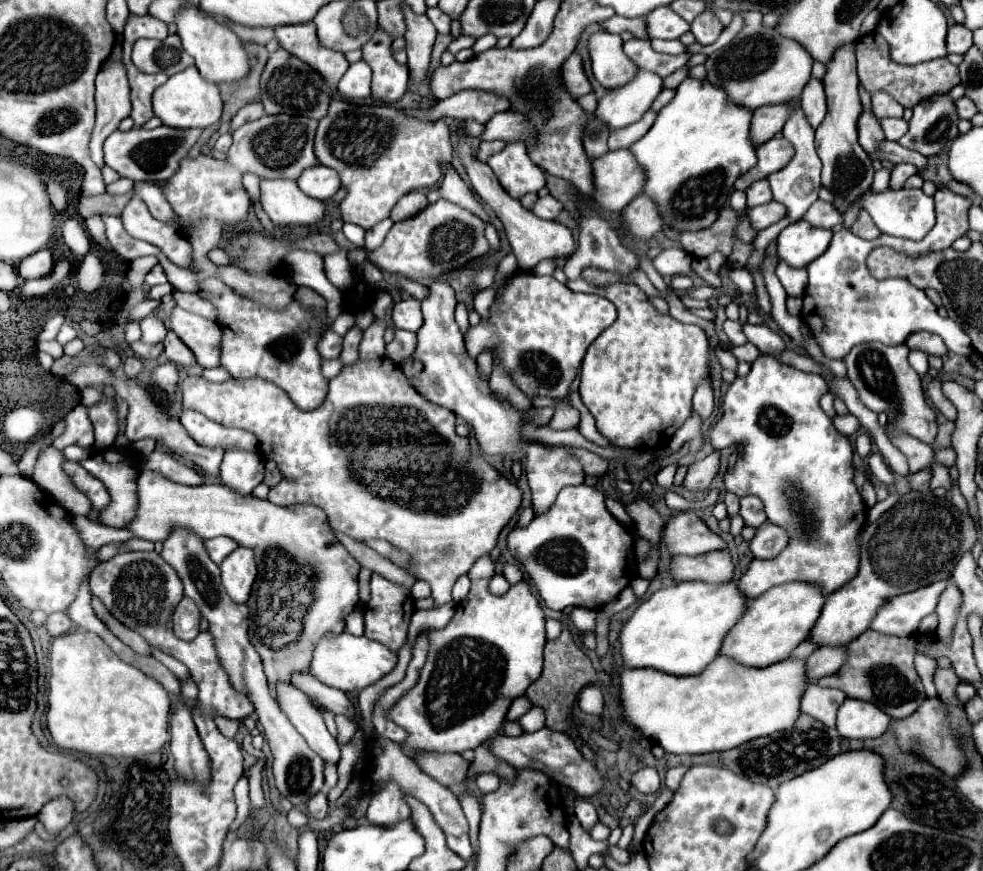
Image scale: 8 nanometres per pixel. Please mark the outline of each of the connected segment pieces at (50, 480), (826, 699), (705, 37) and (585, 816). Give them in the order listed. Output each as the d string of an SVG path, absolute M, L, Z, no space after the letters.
M48 446L36 460L32 480L44 488L44 492L48 492L58 504L62 504L72 516L84 516L92 510L92 502L74 486L64 470L64 464L66 456L54 446Z
M808 684L802 700L800 710L822 724L828 724L828 728L836 728L836 712L838 706L844 702L844 692L836 688L822 688L818 684Z
M708 8L702 14L698 14L696 20L692 22L692 34L696 36L696 40L700 44L712 44L712 42L716 42L716 38L722 34L722 30L724 30L722 22Z
M578 798L576 800L576 818L580 820L580 824L582 824L582 828L586 830L586 832L590 832L592 828L594 828L594 824L598 822L598 816L596 816L596 808L590 804L590 800L586 800L586 798Z

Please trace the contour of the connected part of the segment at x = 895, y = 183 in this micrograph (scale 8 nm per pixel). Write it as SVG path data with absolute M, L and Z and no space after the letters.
M896 164L896 166L892 168L890 188L892 188L892 190L900 190L900 188L904 186L906 178L912 176L912 174L916 174L916 172L918 172L918 170L916 170L912 164Z

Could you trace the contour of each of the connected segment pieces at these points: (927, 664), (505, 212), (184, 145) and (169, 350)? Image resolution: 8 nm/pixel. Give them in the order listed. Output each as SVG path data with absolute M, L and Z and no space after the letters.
M916 654L914 666L916 666L916 672L920 674L920 678L924 682L926 696L928 698L934 698L938 694L936 688L934 688L934 682L932 682L932 674L934 674L934 668L936 668L936 660L930 658L930 656L924 656L924 654Z
M460 140L460 158L462 158L462 164L468 172L468 178L472 182L472 188L474 192L496 212L496 216L500 218L500 222L504 224L504 230L506 230L506 236L508 236L508 242L512 246L512 252L518 260L518 266L522 270L532 270L540 260L544 258L556 258L556 256L568 256L568 252L574 250L574 240L572 240L572 232L562 226L560 222L548 222L548 220L540 220L536 218L534 214L530 214L516 198L508 196L508 192L504 192L504 188L498 184L494 172L478 162L474 158L474 150L470 148L470 144L466 140Z
M158 126L154 130L146 128L132 128L128 132L116 130L104 142L104 162L120 176L126 176L130 180L168 180L176 172L178 160L182 160L190 152L200 134L202 134L200 128L176 130L168 126Z
M168 330L168 336L164 340L164 354L166 354L166 358L170 362L180 364L180 366L192 366L192 364L196 364L196 358L190 352L190 348L172 330Z

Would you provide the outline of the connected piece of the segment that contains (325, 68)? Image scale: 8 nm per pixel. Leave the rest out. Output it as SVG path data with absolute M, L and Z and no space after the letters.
M312 22L276 28L274 32L284 50L300 58L302 62L306 62L314 72L322 76L328 88L336 90L338 80L348 70L348 62L344 54L320 46L318 36L316 36L316 26Z

